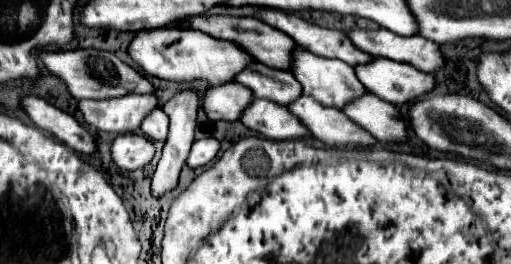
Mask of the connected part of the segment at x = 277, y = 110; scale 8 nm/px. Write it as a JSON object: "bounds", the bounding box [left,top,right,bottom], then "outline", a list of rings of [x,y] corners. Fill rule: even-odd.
{"bounds":[240,98,312,140],"outline":[[[254,98],[254,102],[244,110],[240,122],[270,140],[296,140],[312,136],[288,108],[260,98]]]}

